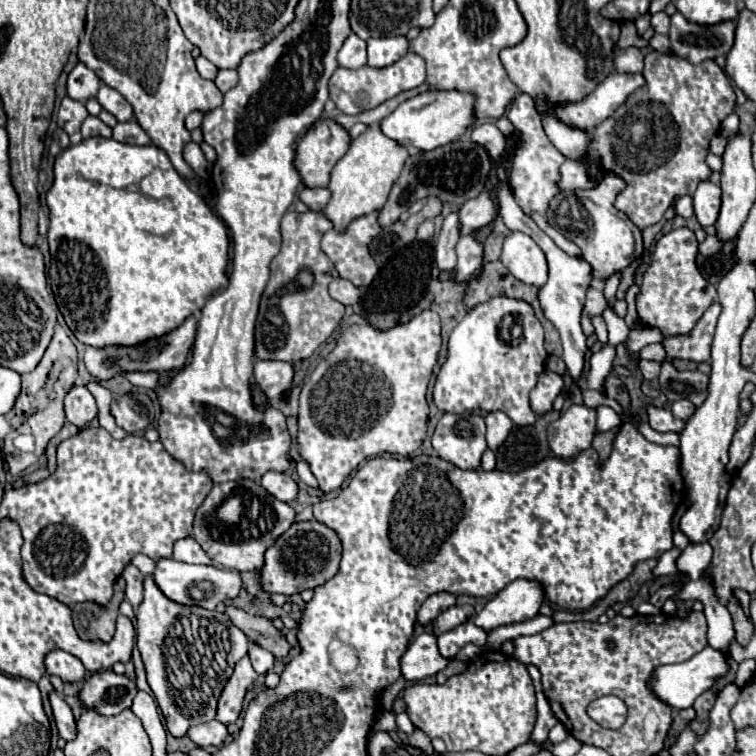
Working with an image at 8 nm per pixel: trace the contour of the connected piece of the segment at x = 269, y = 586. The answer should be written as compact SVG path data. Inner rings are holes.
M303 521L293 523L289 531L285 531L275 545L271 545L265 553L265 565L259 571L259 579L265 591L269 593L283 593L283 595L295 595L303 589L315 589L317 585L323 585L329 581L341 561L341 541L333 529L327 525L321 525L319 521Z

